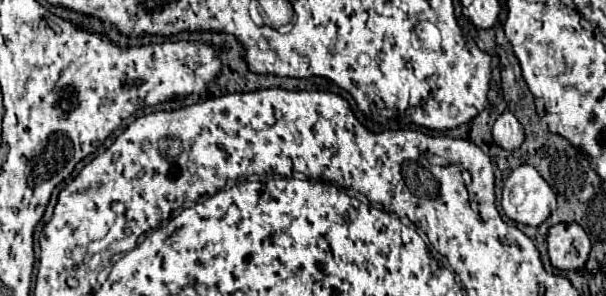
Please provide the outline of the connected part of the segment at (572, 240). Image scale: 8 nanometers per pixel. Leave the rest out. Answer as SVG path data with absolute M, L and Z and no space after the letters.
M560 223L550 227L548 257L552 267L560 271L584 269L590 253L590 239L576 223Z

